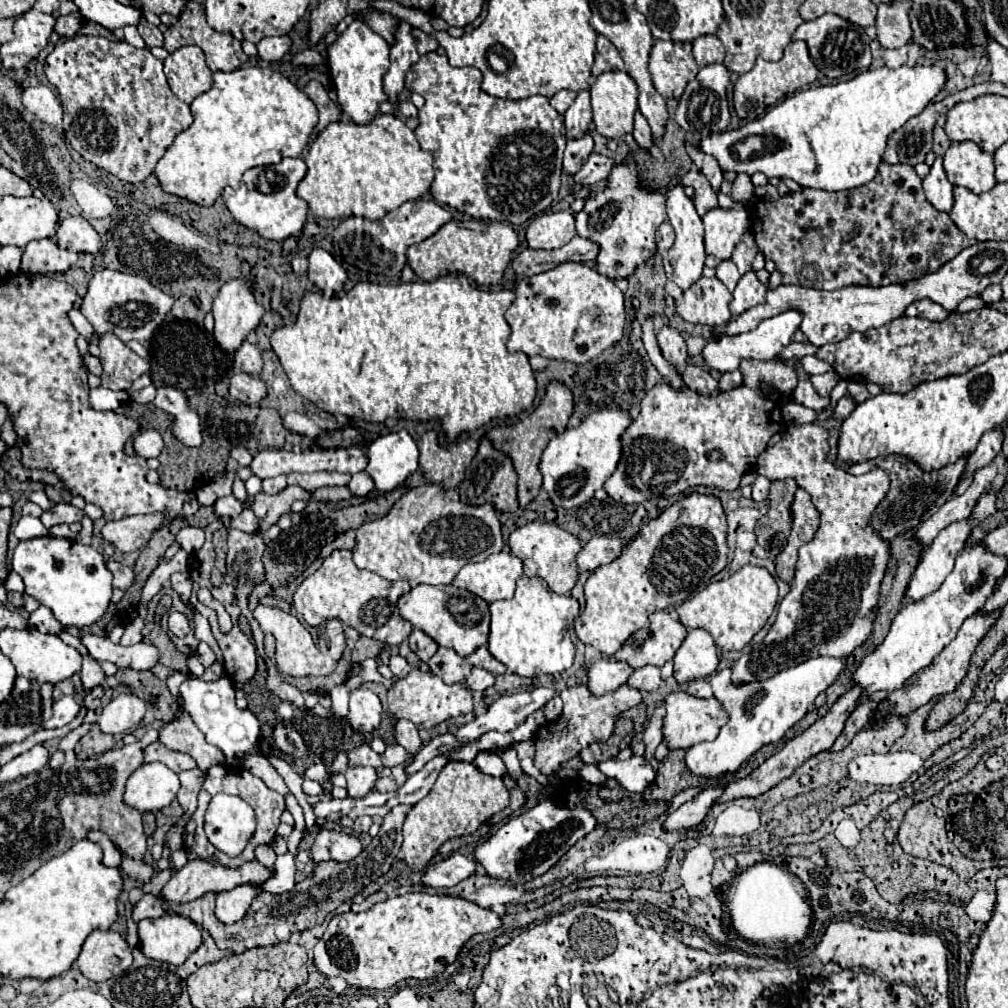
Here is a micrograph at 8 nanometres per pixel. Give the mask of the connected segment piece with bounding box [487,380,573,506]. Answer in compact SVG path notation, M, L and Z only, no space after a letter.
M551 380L547 384L547 390L545 390L541 404L535 410L523 414L521 418L515 418L515 422L511 422L511 424L495 426L487 432L493 446L497 446L501 452L509 454L513 460L513 466L515 466L517 476L519 476L517 492L519 492L519 504L521 506L529 504L537 496L537 492L541 490L541 484L543 484L543 474L539 470L541 454L543 454L547 442L553 438L553 434L561 434L561 430L565 430L571 412L573 412L571 388L561 380Z

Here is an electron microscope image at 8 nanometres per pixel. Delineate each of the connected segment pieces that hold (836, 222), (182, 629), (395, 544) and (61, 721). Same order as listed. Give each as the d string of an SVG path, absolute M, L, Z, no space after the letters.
M887 162L879 166L879 172L871 182L853 190L827 192L803 188L799 192L789 192L779 200L759 200L753 208L753 236L759 252L767 260L773 260L783 274L783 284L799 284L819 290L837 290L849 284L883 286L885 282L907 282L909 278L919 278L921 274L943 266L963 248L975 244L955 226L947 212L937 210L925 198L921 178L915 174L913 166L889 166Z
M175 612L169 616L169 630L177 636L177 638L185 638L191 632L189 626L189 618L183 612Z
M423 484L411 488L387 516L357 528L353 560L357 568L379 574L385 580L407 580L417 584L451 584L457 572L469 564L501 552L503 534L497 510L491 502L481 506L459 500L455 488Z
M63 696L53 702L53 716L41 724L41 730L55 730L69 724L79 714L79 706L73 696Z

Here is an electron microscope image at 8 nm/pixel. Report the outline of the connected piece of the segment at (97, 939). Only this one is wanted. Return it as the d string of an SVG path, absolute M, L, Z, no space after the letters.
M93 930L77 958L81 972L93 982L103 982L121 974L131 962L129 944L113 930Z

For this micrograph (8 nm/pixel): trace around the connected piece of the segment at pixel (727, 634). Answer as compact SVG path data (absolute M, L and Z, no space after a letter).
M741 566L727 580L719 580L703 588L693 598L685 600L679 608L679 620L687 628L707 630L721 650L741 650L753 636L767 624L777 604L777 582L767 568L761 566Z

